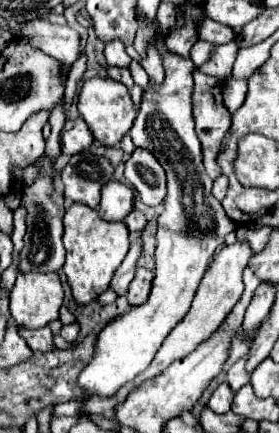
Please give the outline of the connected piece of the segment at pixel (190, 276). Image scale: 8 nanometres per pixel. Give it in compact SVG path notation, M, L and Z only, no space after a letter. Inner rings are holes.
M155 20L155 34L147 42L147 48L155 46L163 58L165 80L161 86L153 86L151 82L143 90L143 100L139 114L129 130L133 144L145 148L157 156L159 164L167 172L167 194L163 200L163 214L157 218L157 250L155 250L155 280L151 294L145 304L131 308L121 318L111 320L101 332L95 346L93 360L85 366L79 376L79 386L87 392L87 396L101 394L113 396L123 384L125 376L135 378L143 372L151 360L155 358L159 346L169 336L169 332L183 320L189 312L193 296L199 288L201 278L205 276L213 252L225 242L225 236L237 228L237 224L227 218L223 206L211 194L213 180L205 174L201 160L201 144L195 134L193 114L191 114L191 94L193 94L193 70L195 64L189 58L177 56L165 48L165 34ZM133 364L129 372L127 366Z

